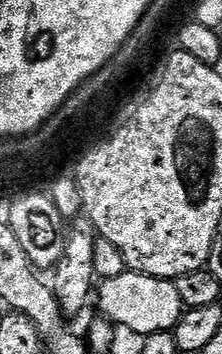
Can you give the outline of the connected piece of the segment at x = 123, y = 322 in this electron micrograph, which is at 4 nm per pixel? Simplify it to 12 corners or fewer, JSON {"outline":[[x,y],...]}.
{"outline":[[125,270],[96,305],[115,327],[169,333],[185,305],[173,280]]}

